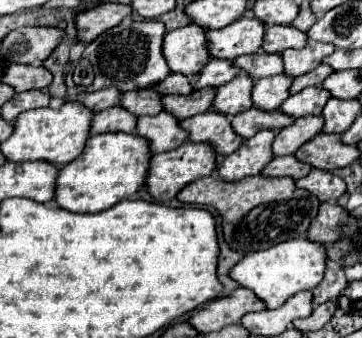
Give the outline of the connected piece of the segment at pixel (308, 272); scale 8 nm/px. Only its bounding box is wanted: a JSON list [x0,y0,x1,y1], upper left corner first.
[229,237,327,309]

